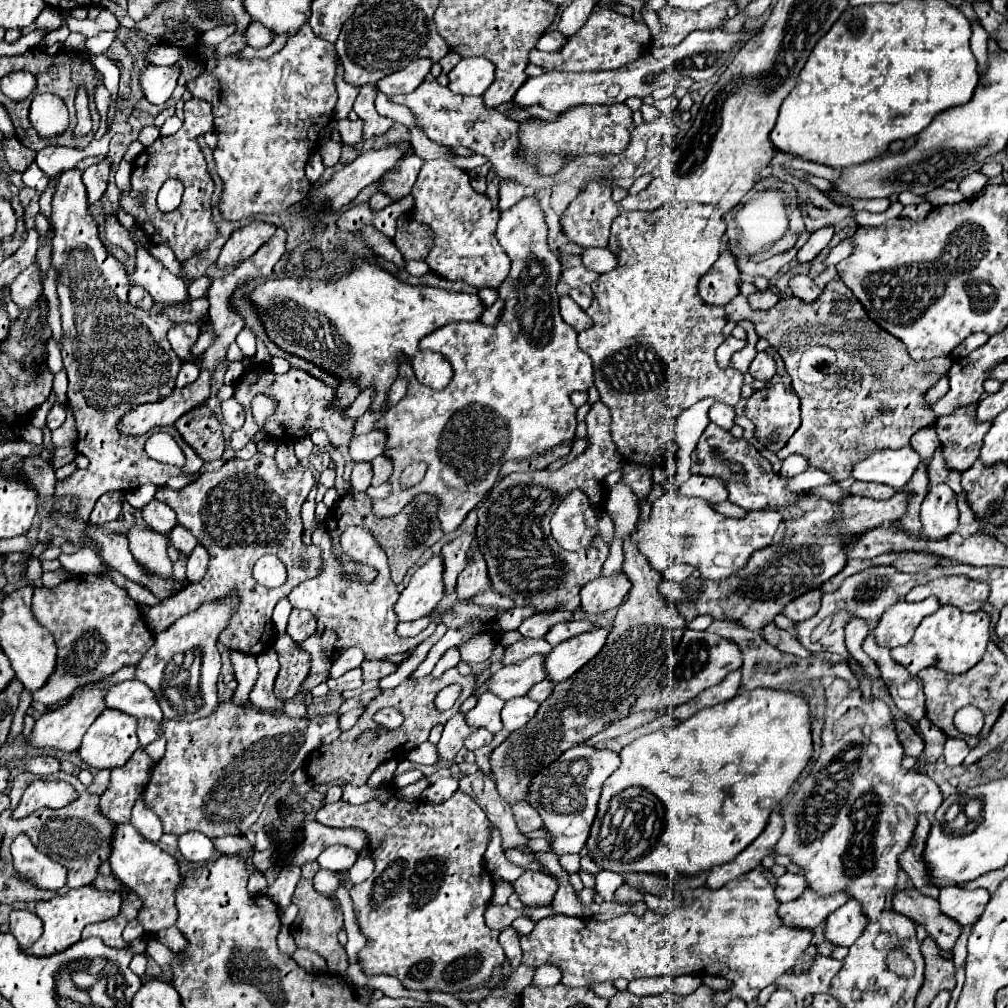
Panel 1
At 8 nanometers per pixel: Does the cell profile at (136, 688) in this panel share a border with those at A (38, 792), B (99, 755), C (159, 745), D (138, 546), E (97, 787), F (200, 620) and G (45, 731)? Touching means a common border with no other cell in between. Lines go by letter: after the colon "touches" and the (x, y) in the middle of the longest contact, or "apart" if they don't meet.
A: apart
B: touches (121, 712)
C: apart
D: apart
E: apart
F: touches (152, 693)
G: touches (103, 696)

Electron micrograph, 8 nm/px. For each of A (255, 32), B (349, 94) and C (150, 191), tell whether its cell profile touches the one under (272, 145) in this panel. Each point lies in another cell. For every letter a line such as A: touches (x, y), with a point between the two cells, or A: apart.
A: touches (245, 38)
B: touches (335, 84)
C: touches (211, 108)

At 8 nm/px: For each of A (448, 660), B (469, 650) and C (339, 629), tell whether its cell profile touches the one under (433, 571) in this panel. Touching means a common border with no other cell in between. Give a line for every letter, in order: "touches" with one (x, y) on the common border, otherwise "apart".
A: apart
B: apart
C: touches (393, 608)

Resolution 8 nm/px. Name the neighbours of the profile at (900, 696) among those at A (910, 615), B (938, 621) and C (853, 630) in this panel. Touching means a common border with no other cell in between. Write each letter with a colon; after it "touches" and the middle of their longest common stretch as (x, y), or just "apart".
A: touches (875, 639)
B: touches (900, 665)
C: touches (868, 654)

